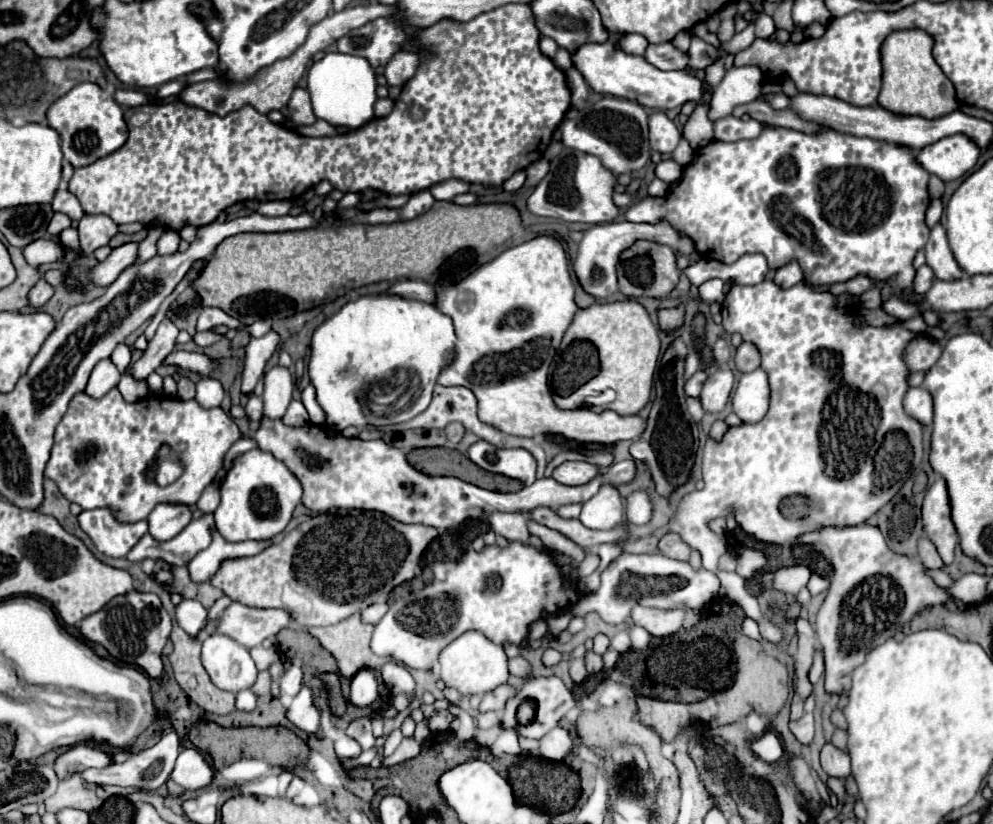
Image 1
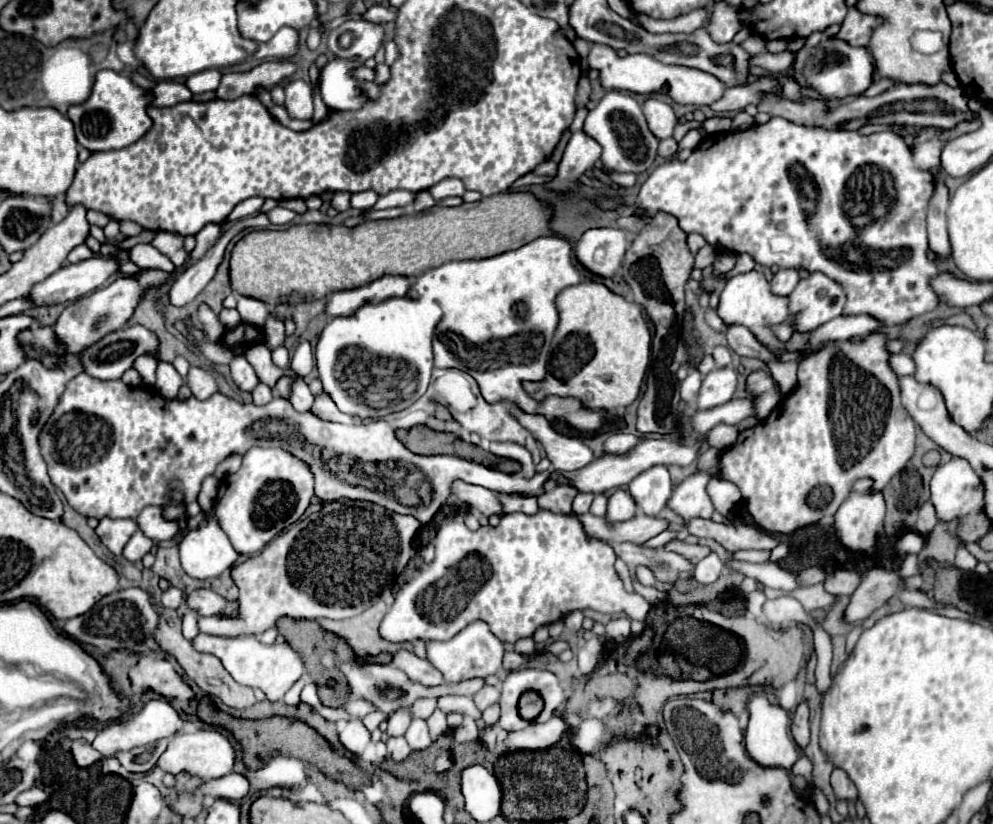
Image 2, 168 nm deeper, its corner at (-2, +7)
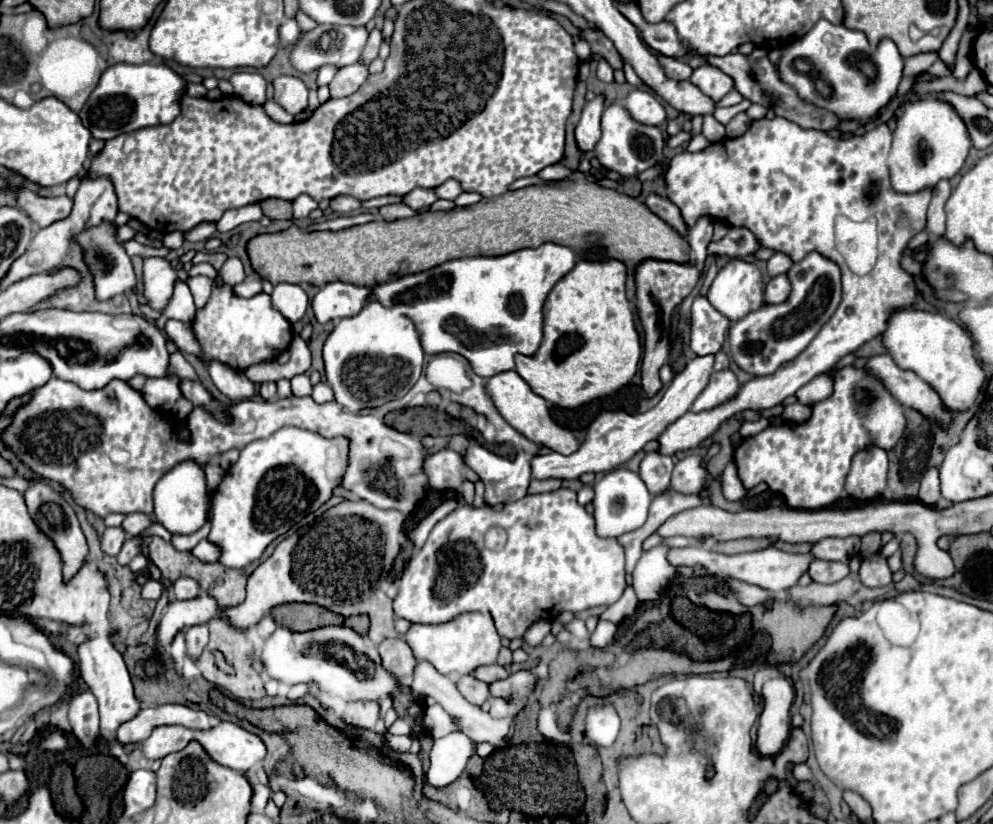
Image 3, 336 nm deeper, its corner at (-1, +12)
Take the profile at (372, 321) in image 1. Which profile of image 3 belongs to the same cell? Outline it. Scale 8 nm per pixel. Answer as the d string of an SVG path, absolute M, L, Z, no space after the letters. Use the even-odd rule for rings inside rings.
M368 302L360 314L338 320L324 342L322 354L326 380L336 394L336 402L352 414L400 398L418 382L424 368L424 348L414 322L380 302Z

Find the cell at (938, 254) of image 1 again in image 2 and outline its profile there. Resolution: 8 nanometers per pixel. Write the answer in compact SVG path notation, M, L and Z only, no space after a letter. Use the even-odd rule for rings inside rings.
M937 181L927 213L927 233L929 233L929 249L935 251L939 259L951 253L947 235L947 207L949 207L949 191L943 181Z

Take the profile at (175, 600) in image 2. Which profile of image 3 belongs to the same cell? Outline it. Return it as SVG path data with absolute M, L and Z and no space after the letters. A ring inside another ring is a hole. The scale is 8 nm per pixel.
M148 580L142 588L144 588L146 600L158 600L162 596L162 584L158 580Z

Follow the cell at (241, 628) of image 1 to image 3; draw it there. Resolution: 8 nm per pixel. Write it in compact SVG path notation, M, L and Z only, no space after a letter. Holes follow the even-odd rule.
M180 578L174 584L174 594L178 600L192 600L192 598L200 596L200 586L192 578Z

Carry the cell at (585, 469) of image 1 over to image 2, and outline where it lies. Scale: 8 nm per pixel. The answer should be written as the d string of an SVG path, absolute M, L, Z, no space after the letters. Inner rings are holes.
M513 403L509 407L511 407L511 415L525 429L529 429L533 437L543 445L547 459L553 463L557 471L563 471L563 473L577 471L595 459L593 451L587 445L583 445L577 437L567 437L557 433L543 415L525 413L521 407Z

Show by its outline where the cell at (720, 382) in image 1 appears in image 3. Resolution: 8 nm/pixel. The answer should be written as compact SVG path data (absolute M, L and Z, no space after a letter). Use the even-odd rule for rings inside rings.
M730 370L714 372L710 376L710 382L704 388L704 392L700 392L700 396L694 400L692 412L710 410L710 408L714 408L714 406L730 400L738 392L738 388L740 388L740 384L738 384L734 372L730 372Z

